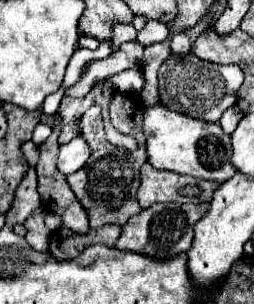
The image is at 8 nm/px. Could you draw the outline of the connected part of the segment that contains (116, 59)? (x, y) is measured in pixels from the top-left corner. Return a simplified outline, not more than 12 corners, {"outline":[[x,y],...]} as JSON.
{"outline":[[124,42],[104,60],[92,60],[82,78],[66,90],[86,96],[94,80],[142,64],[142,44]]}

